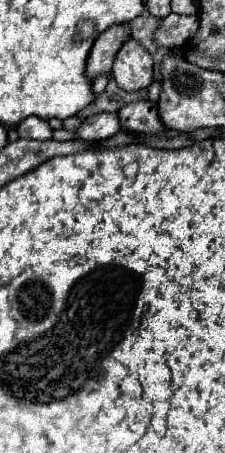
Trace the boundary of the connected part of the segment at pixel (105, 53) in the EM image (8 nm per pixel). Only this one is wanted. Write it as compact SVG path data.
M121 24L121 26L113 26L109 30L105 30L103 34L99 34L99 38L95 40L89 58L87 58L87 78L93 82L95 78L99 78L101 74L109 74L111 72L111 64L113 64L113 56L119 50L119 46L125 42L125 38L129 36L129 26Z

